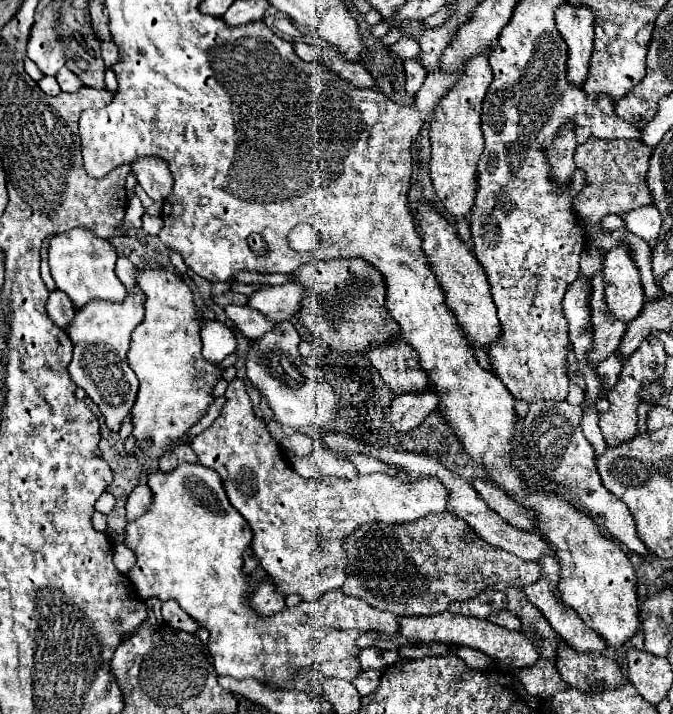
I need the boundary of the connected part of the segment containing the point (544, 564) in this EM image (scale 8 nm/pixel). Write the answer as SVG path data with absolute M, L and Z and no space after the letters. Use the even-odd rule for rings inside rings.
M551 555L545 557L545 559L539 559L537 565L541 567L541 575L537 579L537 583L529 585L529 587L523 587L527 599L543 613L543 617L551 623L551 627L555 629L555 633L561 637L563 643L567 643L571 649L579 651L579 653L599 653L599 655L607 655L609 653L609 645L605 643L605 639L601 639L597 633L593 633L583 621L581 617L571 609L571 607L565 607L559 599L557 599L557 579L559 579L559 563L557 559L553 559Z

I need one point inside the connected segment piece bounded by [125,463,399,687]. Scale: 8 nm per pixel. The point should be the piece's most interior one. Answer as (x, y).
(189, 543)

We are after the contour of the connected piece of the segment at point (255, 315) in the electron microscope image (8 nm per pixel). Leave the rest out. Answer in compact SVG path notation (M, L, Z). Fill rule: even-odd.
M227 305L225 315L233 321L233 329L237 329L247 339L257 339L275 327L273 321L263 317L259 311L249 309L247 305Z

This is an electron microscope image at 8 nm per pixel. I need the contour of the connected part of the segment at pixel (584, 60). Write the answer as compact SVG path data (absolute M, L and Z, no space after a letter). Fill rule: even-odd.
M563 5L555 11L557 29L569 45L569 83L581 87L593 53L593 13L589 7Z

